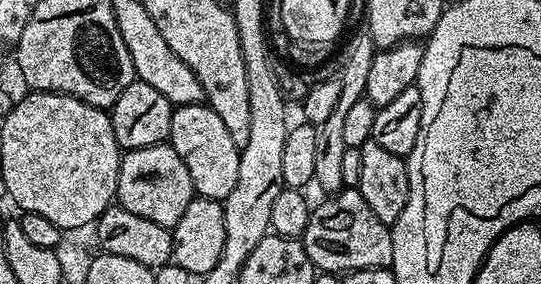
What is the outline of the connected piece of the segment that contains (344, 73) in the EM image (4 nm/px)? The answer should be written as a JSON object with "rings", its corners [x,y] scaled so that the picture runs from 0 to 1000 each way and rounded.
{"rings":[[[675,109],[664,116],[641,158],[641,204],[632,208],[625,232],[625,278],[630,292],[630,335],[623,345],[623,377],[601,419],[601,433],[582,444],[586,461],[586,535],[582,585],[579,585],[580,648],[591,651],[599,665],[599,683],[610,687],[627,676],[636,662],[634,620],[630,616],[630,574],[638,574],[638,546],[643,521],[638,504],[638,415],[643,391],[652,380],[652,363],[673,352],[678,338],[675,320],[675,289],[680,278],[682,250],[695,194],[693,155],[686,127]]]}

